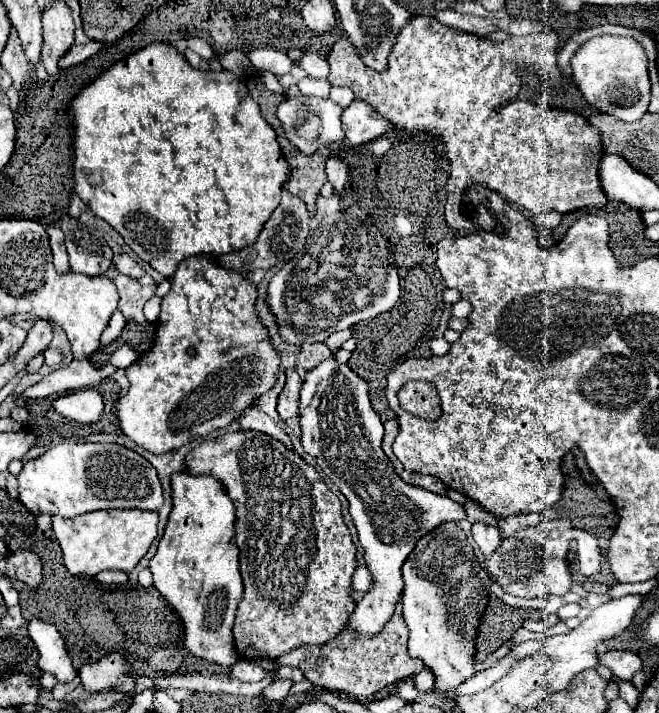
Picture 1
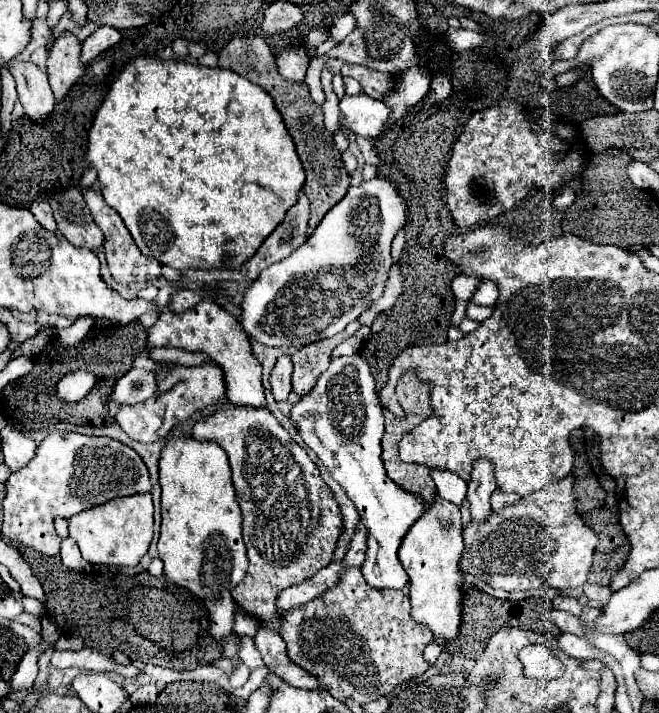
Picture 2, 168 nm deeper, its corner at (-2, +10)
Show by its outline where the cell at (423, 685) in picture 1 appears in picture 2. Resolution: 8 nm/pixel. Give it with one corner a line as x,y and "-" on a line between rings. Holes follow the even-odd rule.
431,640
431,642
429,642
427,646
425,646
425,658
427,658
427,662
431,662
431,664
435,664
441,652
443,652
443,648
441,648
441,644
439,644
437,640

